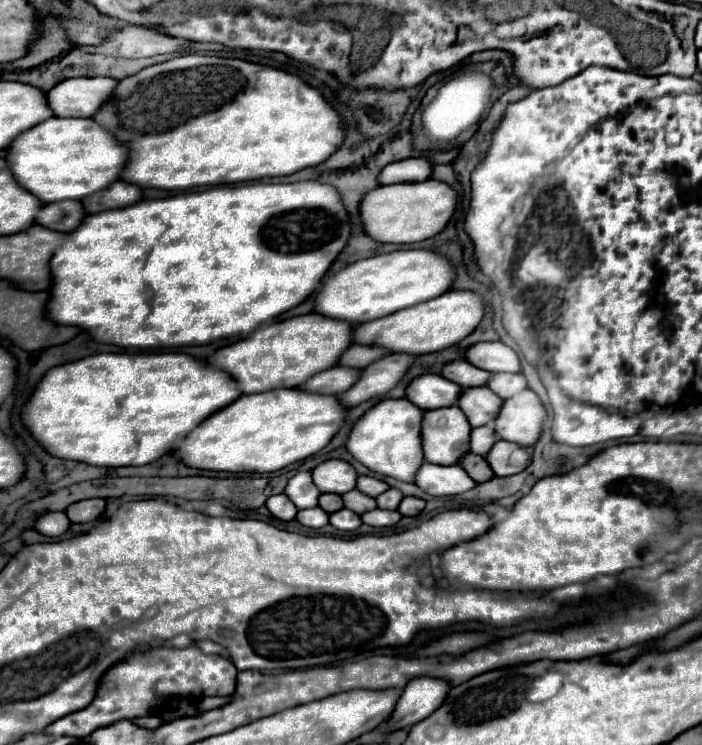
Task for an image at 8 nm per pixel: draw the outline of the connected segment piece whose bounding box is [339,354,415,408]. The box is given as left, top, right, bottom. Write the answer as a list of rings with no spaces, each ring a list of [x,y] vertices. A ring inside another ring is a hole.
[[[389,354],[371,362],[367,368],[359,372],[357,382],[349,390],[339,394],[341,398],[339,402],[349,408],[349,406],[357,406],[363,400],[389,392],[401,380],[405,370],[411,366],[413,358],[415,356],[409,354]]]

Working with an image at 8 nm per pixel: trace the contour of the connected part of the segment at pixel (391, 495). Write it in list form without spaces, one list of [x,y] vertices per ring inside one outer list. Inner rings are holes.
[[[389,488],[381,496],[377,496],[377,506],[379,508],[387,508],[387,510],[397,510],[401,500],[403,500],[403,494],[397,488]]]

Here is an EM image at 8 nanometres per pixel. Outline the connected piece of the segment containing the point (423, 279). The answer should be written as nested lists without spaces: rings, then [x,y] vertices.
[[[397,250],[379,254],[349,264],[333,274],[317,294],[313,312],[327,318],[361,324],[441,296],[451,288],[453,280],[455,268],[441,254],[429,250]]]

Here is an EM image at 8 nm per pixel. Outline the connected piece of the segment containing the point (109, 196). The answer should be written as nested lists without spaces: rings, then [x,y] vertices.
[[[113,182],[113,184],[109,184],[109,188],[103,188],[101,192],[95,192],[93,196],[85,196],[85,200],[81,200],[81,204],[87,214],[97,214],[103,210],[131,206],[141,200],[141,194],[143,194],[143,190],[133,184]]]

